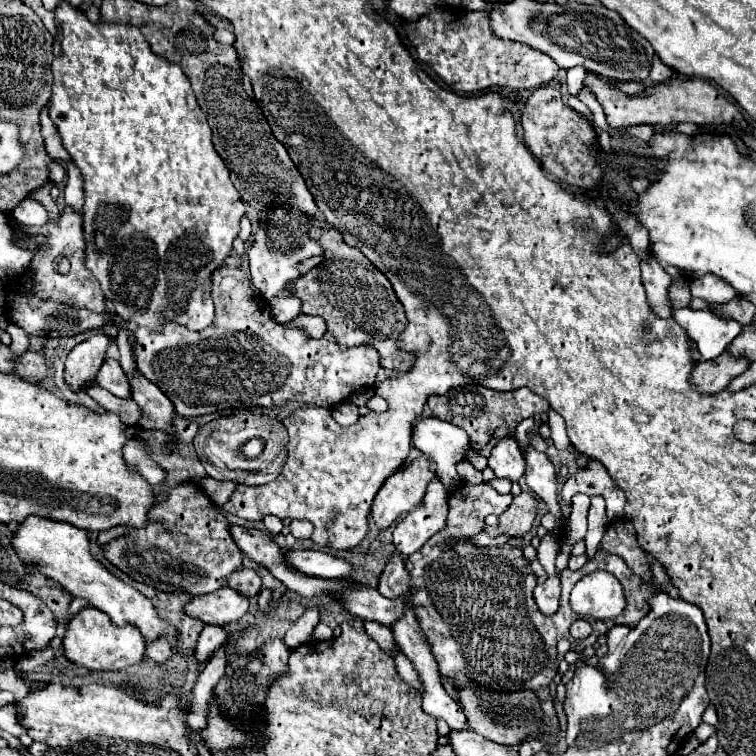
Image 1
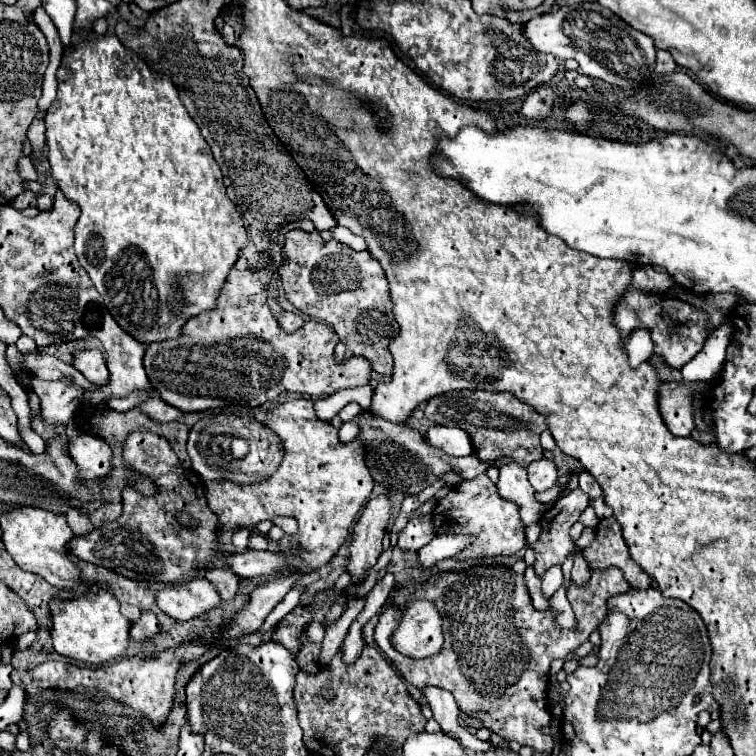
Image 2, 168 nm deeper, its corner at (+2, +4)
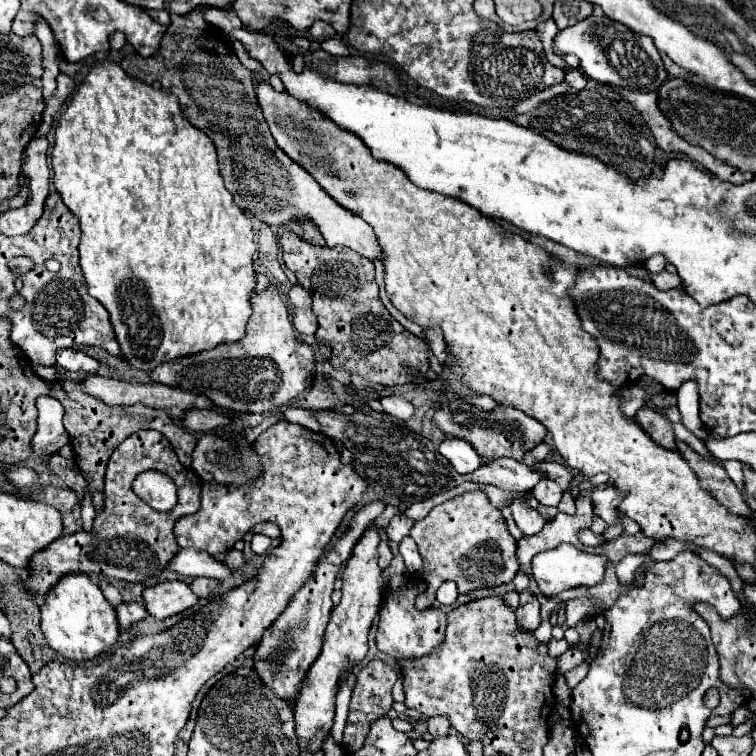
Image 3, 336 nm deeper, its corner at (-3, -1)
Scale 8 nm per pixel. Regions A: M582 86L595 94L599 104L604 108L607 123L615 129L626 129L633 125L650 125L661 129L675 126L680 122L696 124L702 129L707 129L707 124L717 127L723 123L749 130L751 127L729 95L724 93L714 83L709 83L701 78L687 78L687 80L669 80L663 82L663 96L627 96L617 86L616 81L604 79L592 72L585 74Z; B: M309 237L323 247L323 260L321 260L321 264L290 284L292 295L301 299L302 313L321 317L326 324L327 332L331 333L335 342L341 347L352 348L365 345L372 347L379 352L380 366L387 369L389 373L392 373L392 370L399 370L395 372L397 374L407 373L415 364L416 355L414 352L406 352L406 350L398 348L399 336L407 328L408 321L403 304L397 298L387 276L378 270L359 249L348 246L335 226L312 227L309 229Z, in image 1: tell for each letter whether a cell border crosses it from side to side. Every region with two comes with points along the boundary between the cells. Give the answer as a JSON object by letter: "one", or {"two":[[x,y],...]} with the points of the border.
{"A":"one","B":"one"}

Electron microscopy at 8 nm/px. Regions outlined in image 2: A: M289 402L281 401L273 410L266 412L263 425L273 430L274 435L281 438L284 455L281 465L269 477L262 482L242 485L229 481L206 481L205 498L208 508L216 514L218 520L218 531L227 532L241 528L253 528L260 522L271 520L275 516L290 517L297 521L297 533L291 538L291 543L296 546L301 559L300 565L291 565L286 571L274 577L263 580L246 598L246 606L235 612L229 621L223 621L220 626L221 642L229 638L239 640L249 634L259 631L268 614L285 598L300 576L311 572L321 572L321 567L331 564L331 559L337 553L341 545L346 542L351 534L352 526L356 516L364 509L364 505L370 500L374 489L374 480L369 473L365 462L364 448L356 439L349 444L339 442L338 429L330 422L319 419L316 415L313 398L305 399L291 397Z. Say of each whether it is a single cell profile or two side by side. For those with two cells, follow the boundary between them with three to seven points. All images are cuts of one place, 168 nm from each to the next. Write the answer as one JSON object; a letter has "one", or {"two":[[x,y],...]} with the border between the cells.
{"A":"one"}

